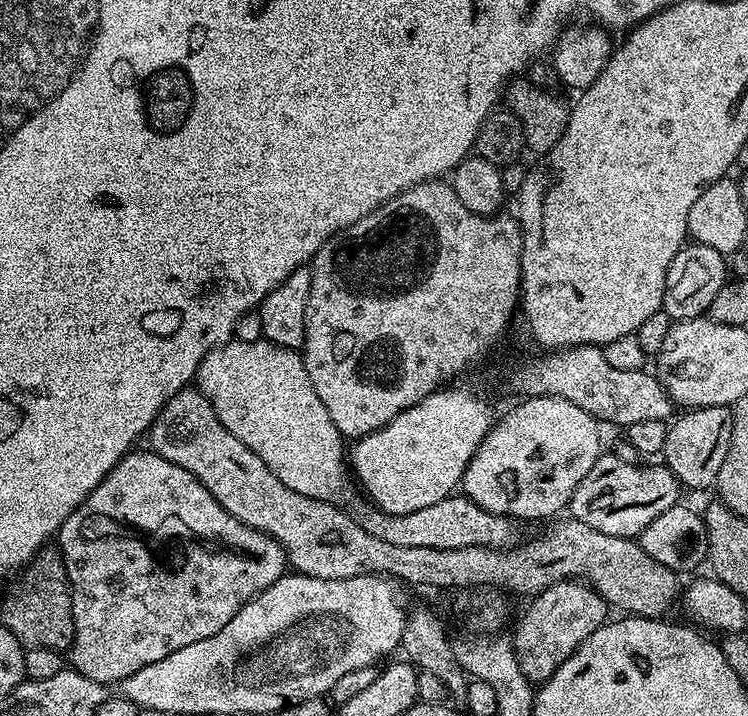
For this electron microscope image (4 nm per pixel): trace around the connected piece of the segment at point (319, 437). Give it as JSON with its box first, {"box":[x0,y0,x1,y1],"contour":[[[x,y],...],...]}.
{"box":[195,338,518,550],"contour":[[[233,338],[226,344],[211,348],[204,355],[196,372],[195,383],[210,402],[210,406],[214,406],[218,422],[222,422],[222,426],[226,426],[226,430],[230,430],[230,434],[234,434],[238,442],[254,450],[254,454],[258,454],[258,458],[266,462],[266,466],[275,474],[278,482],[282,482],[282,486],[290,486],[290,490],[306,494],[306,498],[345,509],[358,522],[358,526],[366,530],[366,534],[374,534],[374,538],[382,538],[382,542],[390,542],[394,546],[434,546],[436,550],[458,550],[462,546],[508,548],[517,543],[518,524],[515,519],[491,512],[489,508],[482,508],[463,494],[447,496],[442,502],[434,502],[434,506],[422,506],[422,510],[414,510],[401,516],[392,516],[389,512],[382,511],[371,499],[361,495],[350,475],[345,437],[340,435],[338,426],[334,426],[330,410],[322,406],[322,398],[318,398],[318,390],[314,390],[314,382],[310,382],[310,374],[306,374],[304,358],[299,351],[271,344],[263,338]]]}

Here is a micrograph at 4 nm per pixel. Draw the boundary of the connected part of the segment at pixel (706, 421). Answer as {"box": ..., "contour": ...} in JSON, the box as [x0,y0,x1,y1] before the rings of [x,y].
{"box":[662,406,732,489],"contour":[[[706,406],[684,410],[679,414],[680,417],[677,415],[668,424],[666,446],[662,453],[663,463],[676,475],[676,479],[685,489],[711,489],[722,466],[722,458],[726,458],[726,450],[730,450],[732,409],[728,406]]]}

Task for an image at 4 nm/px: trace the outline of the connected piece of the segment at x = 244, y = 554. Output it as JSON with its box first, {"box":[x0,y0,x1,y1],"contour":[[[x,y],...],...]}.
{"box":[58,450,286,686],"contour":[[[133,450],[112,467],[110,474],[102,478],[100,485],[76,507],[74,514],[66,518],[58,533],[58,547],[64,555],[64,565],[72,583],[74,634],[70,649],[71,667],[78,674],[105,686],[119,685],[121,680],[130,678],[130,674],[150,666],[150,662],[162,662],[166,654],[174,654],[174,650],[182,650],[182,646],[190,646],[190,642],[202,642],[202,638],[210,638],[210,634],[218,634],[218,630],[222,630],[222,626],[226,626],[226,622],[230,622],[230,618],[234,618],[242,606],[274,586],[274,582],[278,582],[278,578],[286,572],[284,547],[273,536],[243,524],[212,497],[210,490],[206,490],[206,486],[202,486],[202,482],[198,482],[190,470],[174,466],[174,462],[151,450]]]}

